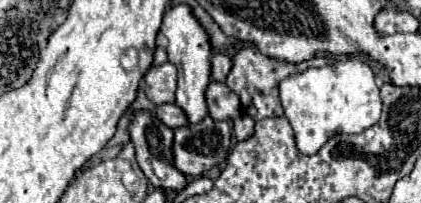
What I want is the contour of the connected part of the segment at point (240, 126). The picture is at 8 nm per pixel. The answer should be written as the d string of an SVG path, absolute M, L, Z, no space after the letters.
M245 113L239 115L239 117L235 117L233 119L233 133L235 133L237 141L245 141L247 137L251 137L253 125L255 125L255 121L249 115L245 115Z

